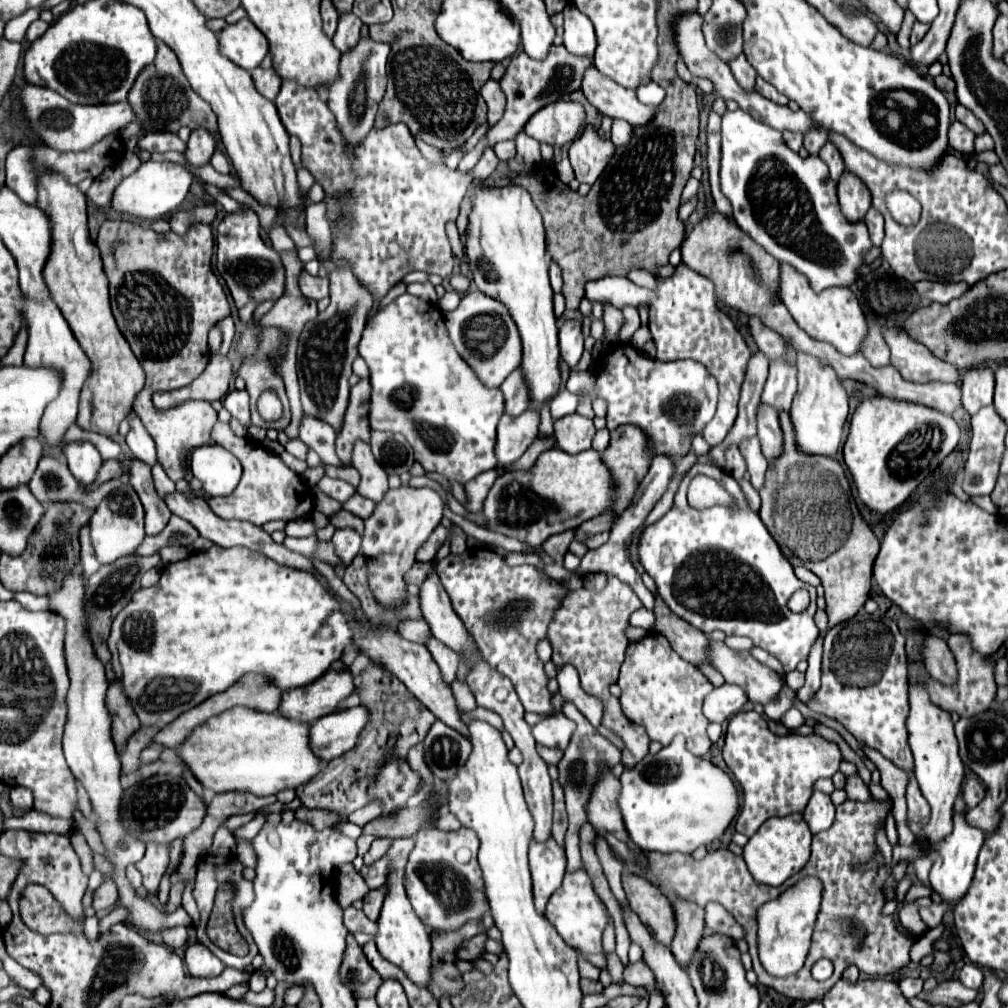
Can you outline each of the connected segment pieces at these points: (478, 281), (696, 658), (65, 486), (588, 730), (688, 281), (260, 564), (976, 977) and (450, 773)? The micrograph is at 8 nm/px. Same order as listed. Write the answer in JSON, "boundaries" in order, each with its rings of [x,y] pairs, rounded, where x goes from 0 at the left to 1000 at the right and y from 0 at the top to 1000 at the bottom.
{"boundaries":[[[[504,183],[498,187],[472,187],[462,224],[462,258],[472,286],[500,300],[510,315],[520,345],[518,369],[528,389],[530,403],[536,405],[556,385],[556,347],[538,214],[518,185]]],[[[651,589],[651,599],[647,607],[651,611],[651,617],[645,627],[657,629],[679,655],[687,659],[702,657],[698,651],[700,649],[698,641],[702,639],[702,633],[698,631],[698,627],[690,625],[687,619],[683,619],[681,615],[671,611],[667,605],[663,605],[663,601],[653,589]]],[[[50,452],[40,456],[28,482],[40,498],[79,498],[87,506],[93,506],[105,492],[101,482],[97,482],[95,488],[83,488],[77,476],[69,470],[67,462]]],[[[565,696],[560,698],[558,704],[565,714],[571,716],[571,726],[567,730],[567,736],[563,738],[563,742],[560,744],[560,750],[554,756],[554,766],[556,766],[556,780],[560,784],[562,790],[562,804],[563,804],[563,825],[562,825],[562,851],[563,864],[575,863],[578,855],[575,853],[575,821],[579,815],[583,815],[581,810],[581,800],[583,800],[583,792],[587,788],[587,780],[591,780],[591,768],[595,768],[595,756],[599,756],[599,760],[603,760],[603,764],[607,764],[613,756],[615,756],[615,744],[599,730],[595,730],[591,726],[591,722],[579,712],[579,708]]],[[[675,262],[671,270],[661,276],[657,282],[653,282],[653,288],[645,292],[645,329],[647,337],[653,345],[651,355],[653,357],[692,357],[696,359],[702,369],[712,377],[714,381],[714,397],[710,413],[700,421],[698,435],[704,442],[712,442],[722,427],[728,423],[730,411],[732,411],[732,395],[734,395],[734,383],[740,369],[740,359],[744,355],[744,347],[730,327],[728,319],[712,308],[708,300],[706,280],[698,276],[696,272],[690,272],[690,268]]],[[[212,540],[204,548],[192,548],[187,554],[183,554],[183,556],[167,562],[165,565],[161,565],[159,577],[155,581],[135,585],[135,589],[129,593],[129,599],[123,605],[119,605],[119,609],[113,613],[111,629],[107,633],[107,643],[111,645],[111,649],[117,649],[119,663],[121,663],[119,675],[123,679],[123,687],[129,692],[139,716],[143,720],[153,720],[153,718],[161,720],[161,718],[167,718],[173,712],[177,712],[181,706],[196,700],[204,692],[208,692],[216,687],[222,687],[234,675],[238,675],[242,669],[248,669],[248,667],[268,673],[270,679],[276,681],[278,685],[304,681],[306,677],[312,677],[317,669],[321,669],[331,655],[337,655],[341,643],[345,639],[349,639],[349,633],[351,633],[349,621],[345,617],[345,611],[337,605],[335,591],[329,589],[323,581],[319,581],[319,577],[313,573],[313,569],[306,569],[306,565],[294,565],[294,563],[280,562],[268,554],[262,554],[262,550],[254,550],[254,546],[246,546],[240,542],[218,544]]],[[[956,956],[956,960],[952,962],[950,970],[958,980],[966,980],[966,982],[970,982],[974,978],[974,972],[976,972],[974,962],[968,956]]],[[[433,714],[421,734],[421,750],[427,766],[437,774],[448,774],[454,760],[462,756],[466,736],[440,716]]]]}

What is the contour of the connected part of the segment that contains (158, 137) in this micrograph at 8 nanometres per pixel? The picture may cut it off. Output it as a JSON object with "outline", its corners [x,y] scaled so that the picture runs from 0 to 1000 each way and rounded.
{"outline":[[[149,131],[139,139],[139,147],[147,151],[169,151],[177,149],[183,151],[185,143],[172,131]]]}

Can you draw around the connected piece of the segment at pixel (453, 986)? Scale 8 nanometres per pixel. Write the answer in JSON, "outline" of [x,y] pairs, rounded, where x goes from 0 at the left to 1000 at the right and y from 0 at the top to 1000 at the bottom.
{"outline":[[[464,915],[452,925],[429,925],[429,958],[425,982],[431,990],[452,988],[460,982],[460,972],[452,960],[452,938],[476,925],[474,915]]]}

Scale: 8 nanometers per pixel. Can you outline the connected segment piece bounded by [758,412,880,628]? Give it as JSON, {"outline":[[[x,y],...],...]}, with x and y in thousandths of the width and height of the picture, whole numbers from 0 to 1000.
{"outline":[[[784,409],[772,411],[774,413],[774,423],[778,427],[778,454],[770,454],[770,458],[762,460],[762,470],[760,470],[760,480],[758,486],[754,486],[756,502],[754,502],[754,514],[762,528],[768,532],[770,540],[774,542],[778,554],[784,556],[786,562],[798,562],[806,565],[817,581],[819,589],[819,609],[823,613],[821,623],[829,621],[841,613],[845,613],[859,597],[863,581],[865,581],[865,560],[867,554],[871,552],[873,538],[855,514],[843,486],[843,478],[839,474],[839,468],[835,460],[829,454],[802,454],[802,450],[794,450],[790,446],[790,437],[786,429],[786,419],[784,419]]]}

